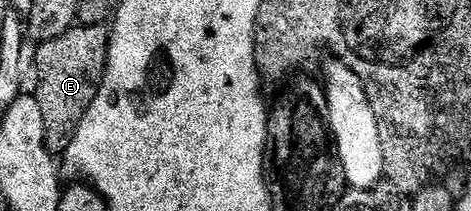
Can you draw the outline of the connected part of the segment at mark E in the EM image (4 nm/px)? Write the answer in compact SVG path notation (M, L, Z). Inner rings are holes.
M74 25L69 28L67 33L38 46L37 79L41 84L35 88L35 94L39 101L39 109L43 112L45 144L55 157L64 156L75 133L79 133L79 125L83 121L87 109L91 109L91 101L95 101L97 85L103 81L105 76L105 66L109 56L109 33L110 28L105 25Z

